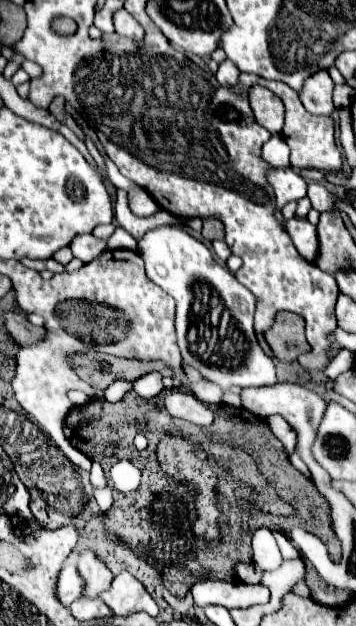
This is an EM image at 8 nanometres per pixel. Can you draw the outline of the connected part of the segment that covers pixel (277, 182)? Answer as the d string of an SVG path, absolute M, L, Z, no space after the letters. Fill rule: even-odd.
M286 167L286 169L276 169L276 171L270 171L266 175L268 183L272 185L274 189L274 195L276 195L276 219L280 224L284 224L285 220L282 217L282 207L288 203L288 201L298 201L302 197L306 197L306 179L296 173L294 169Z

